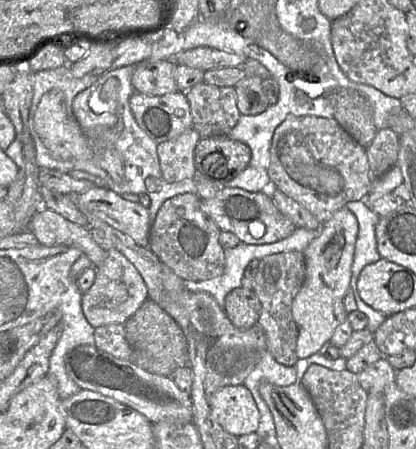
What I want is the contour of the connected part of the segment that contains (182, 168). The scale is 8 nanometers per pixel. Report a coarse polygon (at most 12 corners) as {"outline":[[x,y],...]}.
{"outline":[[192,127],[157,144],[166,182],[194,178]]}

